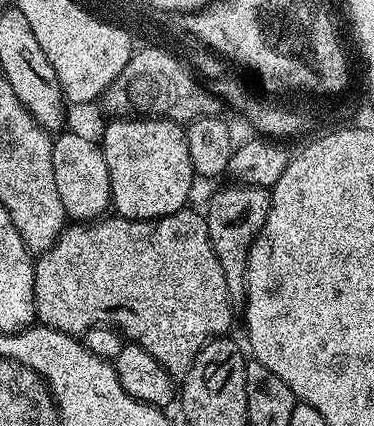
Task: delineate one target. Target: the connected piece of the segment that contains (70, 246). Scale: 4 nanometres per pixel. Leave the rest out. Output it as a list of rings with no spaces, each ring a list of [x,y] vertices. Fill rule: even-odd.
[[[186,206],[181,212],[175,212],[169,216],[163,216],[157,220],[131,220],[125,216],[115,214],[105,215],[99,220],[91,222],[72,222],[60,233],[59,238],[50,246],[50,250],[39,253],[34,260],[34,306],[36,307],[36,320],[43,327],[53,328],[59,332],[67,332],[69,336],[79,337],[86,330],[94,326],[104,324],[108,328],[114,328],[125,341],[142,346],[174,378],[183,378],[190,370],[194,358],[208,345],[209,340],[214,340],[225,335],[224,332],[232,324],[232,307],[234,301],[226,290],[226,274],[222,274],[222,262],[218,262],[218,254],[214,254],[212,239],[208,233],[208,221],[203,215],[191,212],[191,207]]]

